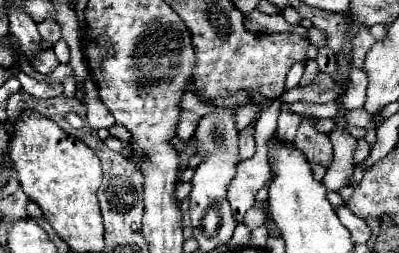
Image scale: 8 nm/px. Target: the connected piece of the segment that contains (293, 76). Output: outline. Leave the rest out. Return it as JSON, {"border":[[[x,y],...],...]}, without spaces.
{"border":[[[298,62],[293,65],[293,67],[287,74],[284,90],[289,90],[291,88],[296,87],[299,84],[299,81],[305,70],[305,66],[306,64],[302,62]]]}

